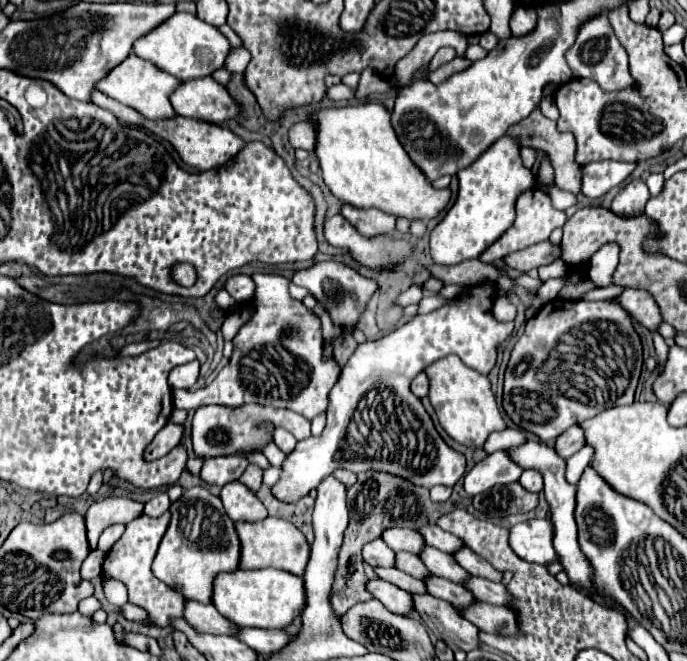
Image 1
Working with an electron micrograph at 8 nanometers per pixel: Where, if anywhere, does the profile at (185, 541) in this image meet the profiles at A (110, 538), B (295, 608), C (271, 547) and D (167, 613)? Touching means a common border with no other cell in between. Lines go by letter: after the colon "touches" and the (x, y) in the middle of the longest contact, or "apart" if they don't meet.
A: apart
B: touches (215, 579)
C: touches (239, 544)
D: touches (153, 559)

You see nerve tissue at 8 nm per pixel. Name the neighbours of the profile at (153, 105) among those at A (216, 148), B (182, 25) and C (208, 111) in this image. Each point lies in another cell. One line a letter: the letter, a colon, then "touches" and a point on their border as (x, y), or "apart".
A: touches (133, 108)
B: touches (156, 66)
C: touches (171, 101)

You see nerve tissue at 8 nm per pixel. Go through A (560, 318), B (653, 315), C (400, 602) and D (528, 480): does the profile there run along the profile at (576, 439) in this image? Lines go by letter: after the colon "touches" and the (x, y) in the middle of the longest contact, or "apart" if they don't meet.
A: touches (566, 430)
B: apart
C: apart
D: apart

